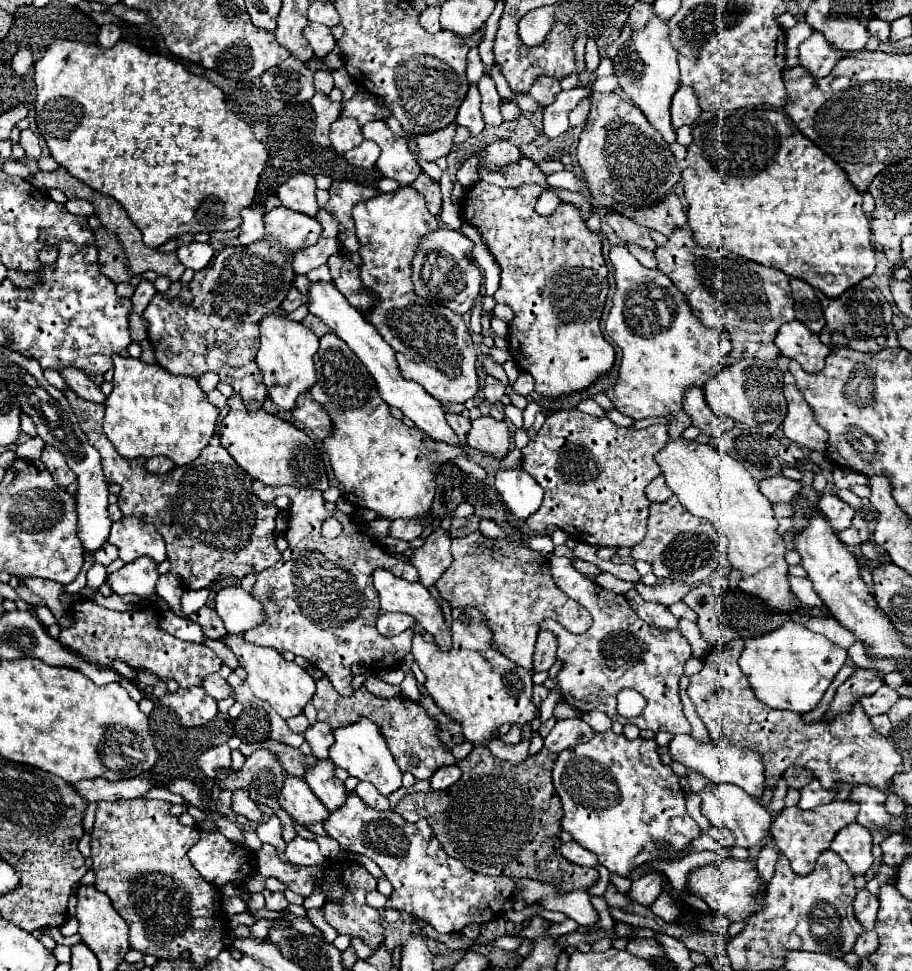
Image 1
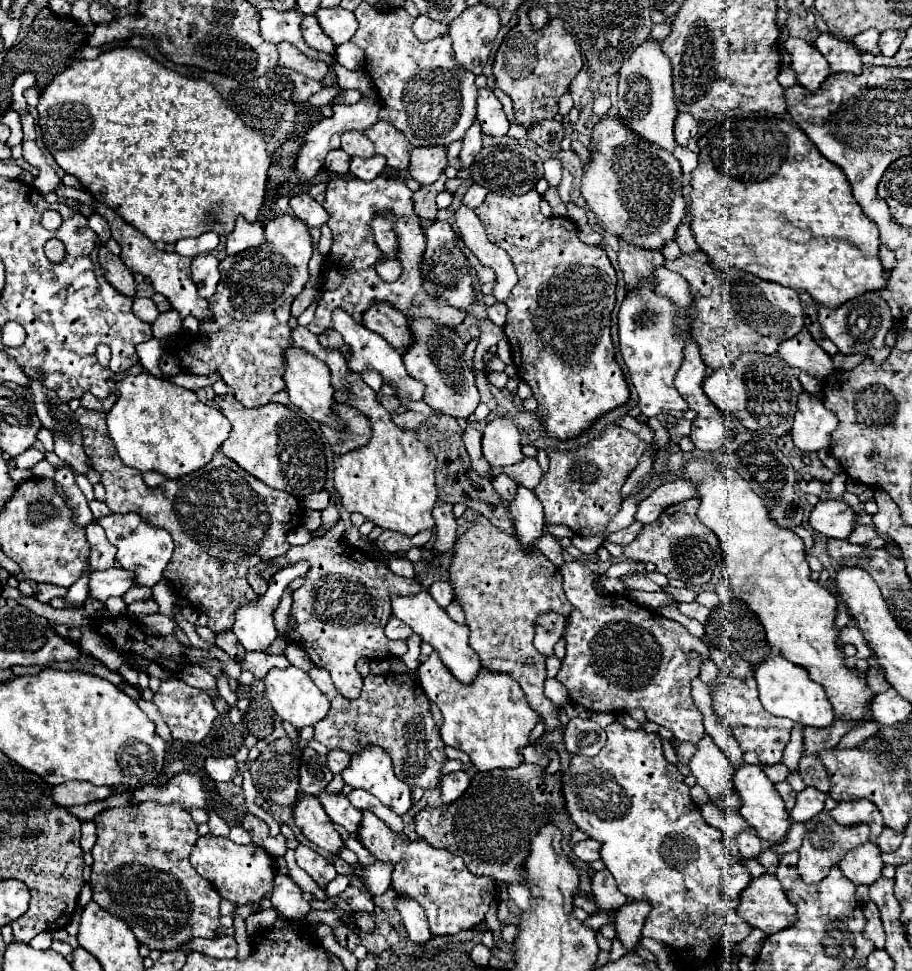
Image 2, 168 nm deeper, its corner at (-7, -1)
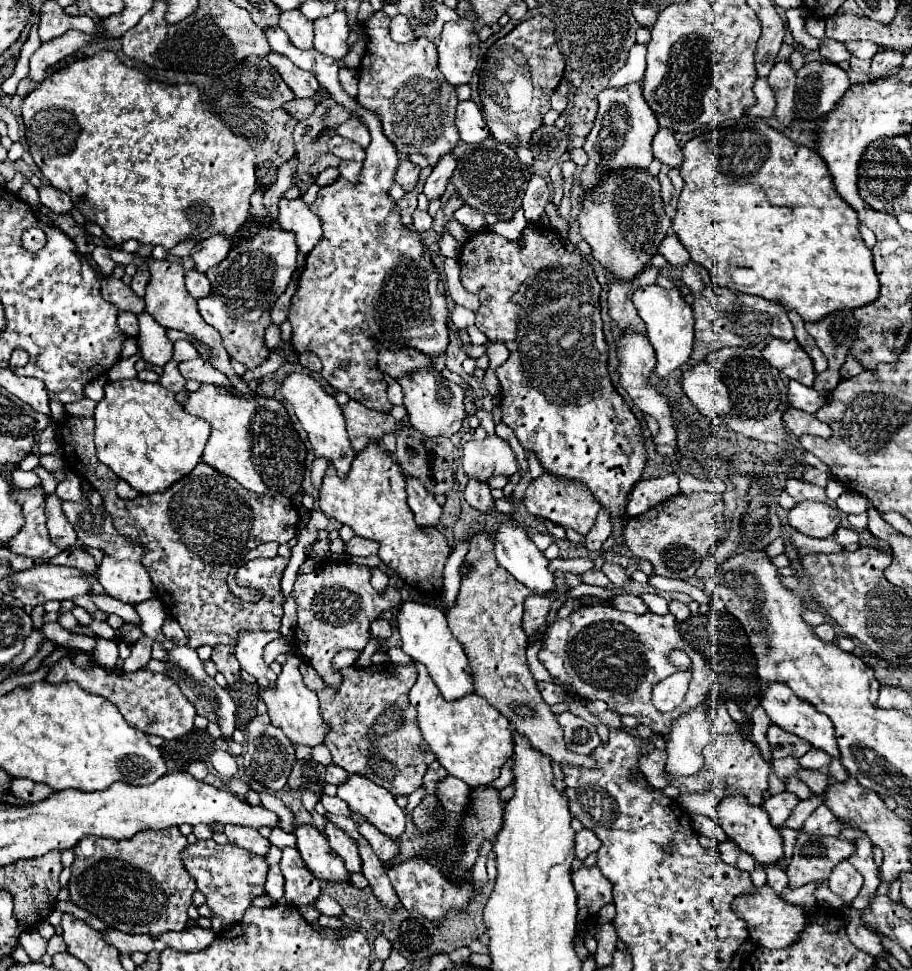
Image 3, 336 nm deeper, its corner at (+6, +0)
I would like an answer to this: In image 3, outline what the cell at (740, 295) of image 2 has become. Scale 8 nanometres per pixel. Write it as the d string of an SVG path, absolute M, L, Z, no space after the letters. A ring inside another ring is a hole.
M695 262L681 264L681 266L667 264L661 268L661 274L669 274L671 280L679 280L693 294L695 342L693 342L693 354L689 362L683 366L683 370L689 370L691 366L703 362L707 354L713 354L715 350L725 346L743 346L743 348L763 350L763 346L767 346L767 342L771 342L773 338L781 338L781 340L793 338L791 320L787 318L787 312L783 306L779 306L779 302L715 286L705 266L699 266Z

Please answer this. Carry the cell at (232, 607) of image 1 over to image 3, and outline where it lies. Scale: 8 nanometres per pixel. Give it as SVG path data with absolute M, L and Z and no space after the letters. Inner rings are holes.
M255 630L237 632L237 644L233 646L235 656L237 656L241 668L257 678L259 686L273 686L273 682L277 678L277 674L263 660L263 648L265 648L265 644L269 644L271 640L275 640L279 636L283 636L283 634L281 632L265 634L265 632L255 632Z

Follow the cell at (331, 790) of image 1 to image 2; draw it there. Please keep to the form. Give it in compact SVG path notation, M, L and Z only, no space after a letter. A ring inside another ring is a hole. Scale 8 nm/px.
M322 791L318 797L320 797L320 803L326 809L328 817L332 819L332 823L342 825L352 837L358 837L362 813L356 811L356 807L352 807L352 803L346 799L346 795L342 795L342 793L330 795L330 793Z

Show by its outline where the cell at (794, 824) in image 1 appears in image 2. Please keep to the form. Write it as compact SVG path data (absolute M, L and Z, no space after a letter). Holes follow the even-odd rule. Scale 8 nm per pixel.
M826 811L818 813L816 817L812 817L810 821L806 821L806 837L804 837L804 843L802 847L798 849L800 853L800 861L798 861L798 873L800 873L800 879L804 883L820 883L824 877L828 877L828 871L838 865L838 861L848 853L852 851L852 847L858 847L862 843L868 841L868 825L854 825L854 827L840 827L836 825L830 815Z

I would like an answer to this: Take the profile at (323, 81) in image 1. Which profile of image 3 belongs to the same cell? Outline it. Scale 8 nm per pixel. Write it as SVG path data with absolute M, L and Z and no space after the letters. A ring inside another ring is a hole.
M295 98L295 100L285 102L283 108L285 108L291 116L295 116L297 120L303 120L303 118L307 118L307 116L313 114L313 110L315 110L315 100L313 100L313 98Z

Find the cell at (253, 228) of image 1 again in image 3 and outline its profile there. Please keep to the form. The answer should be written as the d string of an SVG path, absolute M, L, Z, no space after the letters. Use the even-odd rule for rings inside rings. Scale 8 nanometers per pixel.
M215 234L207 240L201 242L201 248L193 250L191 256L195 260L195 268L199 272L207 272L211 266L219 264L227 254L229 250L233 248L233 240L225 234Z

